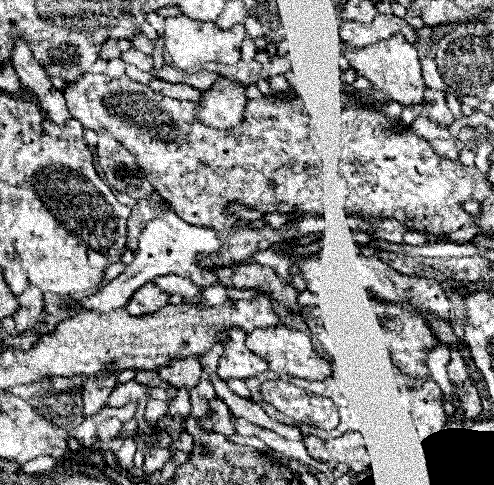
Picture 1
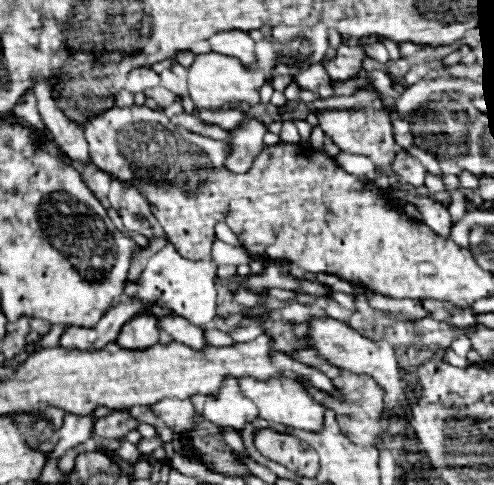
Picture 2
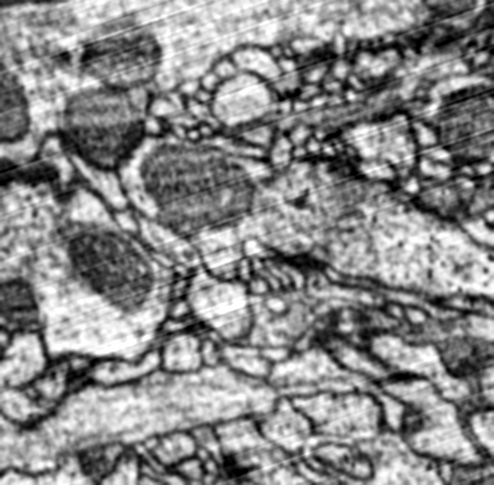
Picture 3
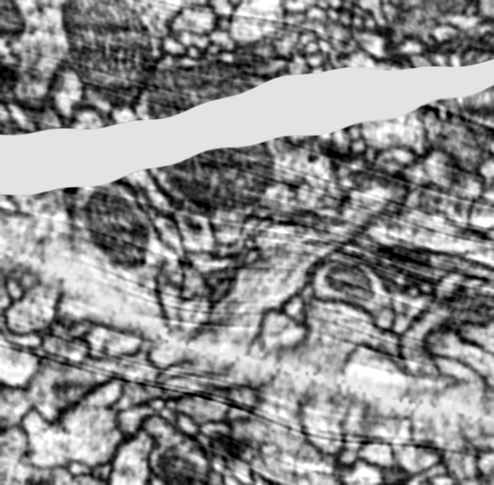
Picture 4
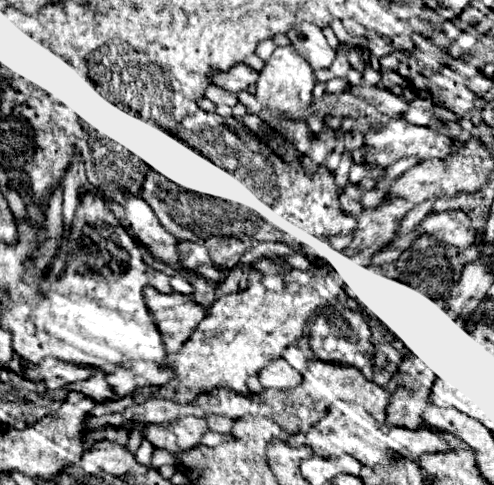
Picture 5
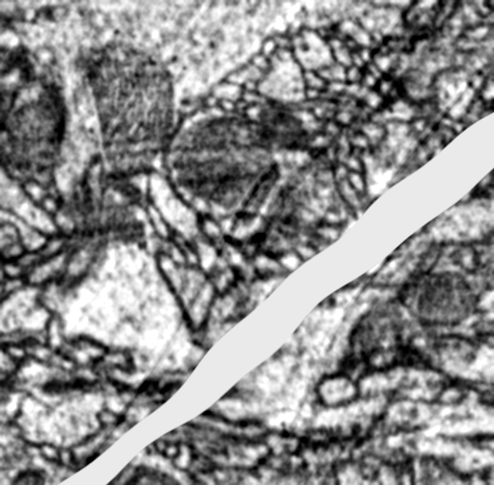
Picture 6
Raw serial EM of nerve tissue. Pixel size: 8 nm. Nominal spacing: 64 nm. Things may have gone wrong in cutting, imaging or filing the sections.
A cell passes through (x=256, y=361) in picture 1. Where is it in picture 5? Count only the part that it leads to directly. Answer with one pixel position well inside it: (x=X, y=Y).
(x=285, y=462)

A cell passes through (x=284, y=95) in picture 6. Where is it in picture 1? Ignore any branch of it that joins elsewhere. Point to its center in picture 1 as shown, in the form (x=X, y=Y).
(x=192, y=42)

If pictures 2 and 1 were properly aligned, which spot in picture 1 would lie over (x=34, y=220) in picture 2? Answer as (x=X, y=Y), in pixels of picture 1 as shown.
(x=33, y=194)

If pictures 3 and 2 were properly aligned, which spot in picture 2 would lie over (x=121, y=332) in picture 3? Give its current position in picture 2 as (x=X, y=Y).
(x=81, y=301)

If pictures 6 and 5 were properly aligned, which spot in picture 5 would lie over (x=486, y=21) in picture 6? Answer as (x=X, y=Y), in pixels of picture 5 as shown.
(x=489, y=25)

